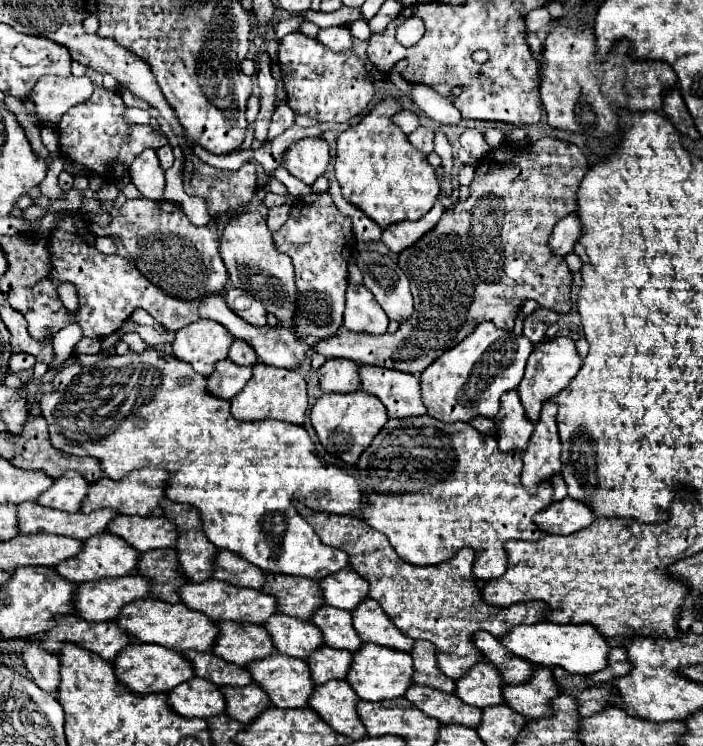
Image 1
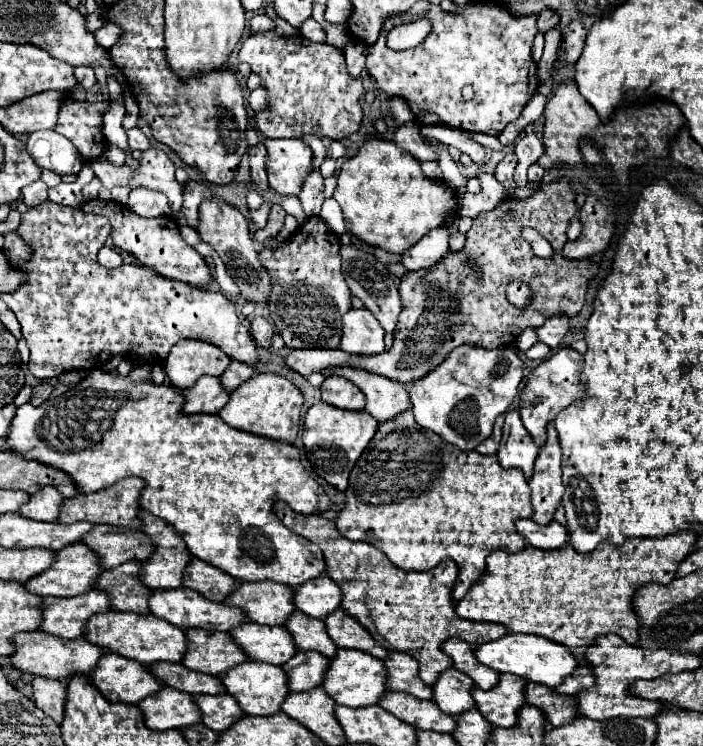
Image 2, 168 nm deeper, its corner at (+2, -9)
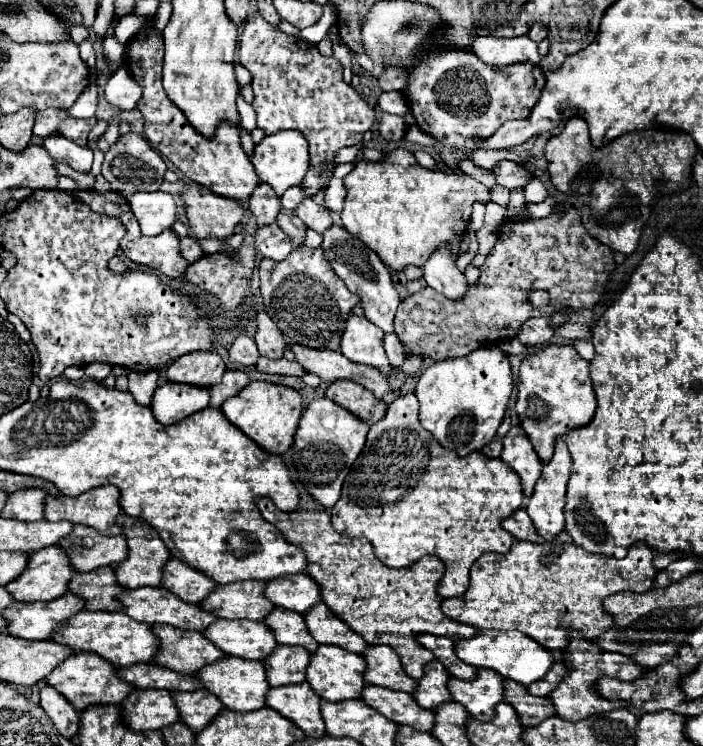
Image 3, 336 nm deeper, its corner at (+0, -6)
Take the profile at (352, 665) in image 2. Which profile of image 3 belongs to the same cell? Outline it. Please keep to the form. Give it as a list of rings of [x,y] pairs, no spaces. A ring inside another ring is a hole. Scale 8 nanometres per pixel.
[[[319,646],[309,660],[307,672],[305,672],[305,680],[307,684],[313,688],[313,692],[321,698],[321,700],[329,700],[329,702],[343,702],[343,700],[351,700],[351,698],[359,698],[365,680],[363,680],[363,670],[365,670],[365,660],[359,654],[347,652],[343,648],[327,648],[327,646]]]

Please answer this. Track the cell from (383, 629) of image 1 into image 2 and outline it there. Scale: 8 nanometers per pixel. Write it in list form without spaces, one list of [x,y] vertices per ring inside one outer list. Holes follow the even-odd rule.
[[[337,609],[331,615],[327,615],[325,625],[327,625],[329,637],[335,641],[337,647],[359,649],[377,659],[385,659],[385,655],[389,655],[389,651],[385,651],[385,647],[377,645],[377,641],[371,639],[371,635],[369,635],[369,631],[365,631],[365,627],[361,627],[361,623],[357,623],[353,617],[349,617],[349,613],[343,609]]]

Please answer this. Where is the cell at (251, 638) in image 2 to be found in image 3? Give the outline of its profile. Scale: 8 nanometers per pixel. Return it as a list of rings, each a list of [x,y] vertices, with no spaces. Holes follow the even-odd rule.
[[[217,618],[203,630],[221,652],[247,660],[263,660],[277,646],[275,636],[263,622],[249,620],[223,620]]]

